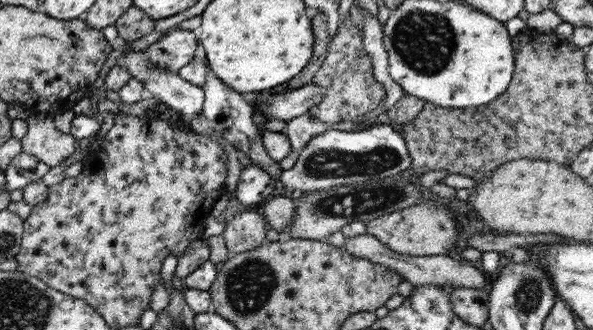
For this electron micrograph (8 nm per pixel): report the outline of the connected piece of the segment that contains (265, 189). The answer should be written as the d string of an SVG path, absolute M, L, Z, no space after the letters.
M247 165L241 169L234 190L238 202L243 206L254 204L276 192L273 178L256 165Z

